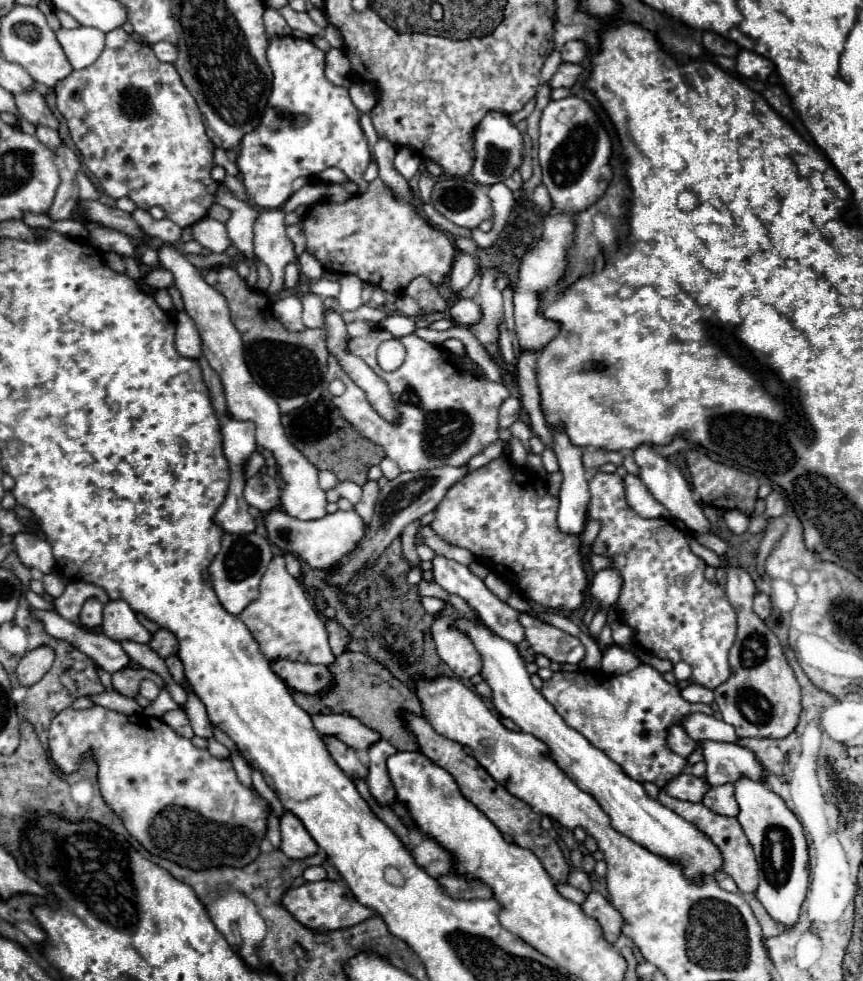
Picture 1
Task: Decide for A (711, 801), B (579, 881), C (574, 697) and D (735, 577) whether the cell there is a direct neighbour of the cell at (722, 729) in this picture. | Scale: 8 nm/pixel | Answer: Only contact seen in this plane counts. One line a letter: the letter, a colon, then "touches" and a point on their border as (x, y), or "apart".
A: apart
B: apart
C: touches (694, 712)
D: touches (732, 727)

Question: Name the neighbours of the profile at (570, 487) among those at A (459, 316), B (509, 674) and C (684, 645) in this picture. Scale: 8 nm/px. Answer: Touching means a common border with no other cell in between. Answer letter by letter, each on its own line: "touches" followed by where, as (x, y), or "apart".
A: apart
B: apart
C: touches (589, 497)

